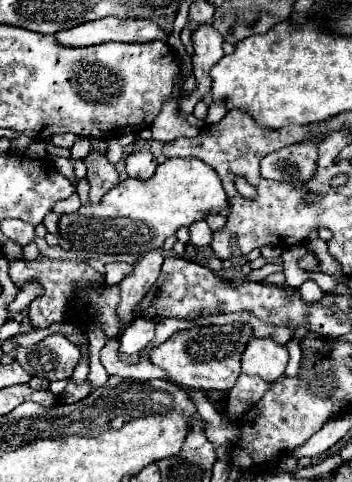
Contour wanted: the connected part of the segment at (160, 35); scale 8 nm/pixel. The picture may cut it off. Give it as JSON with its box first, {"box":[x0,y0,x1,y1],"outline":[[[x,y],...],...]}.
{"box":[55,18,167,46],"outline":[[[103,18],[87,22],[55,34],[65,46],[93,46],[103,42],[153,42],[159,40],[167,44],[167,32],[151,20],[131,20],[131,18]]]}

